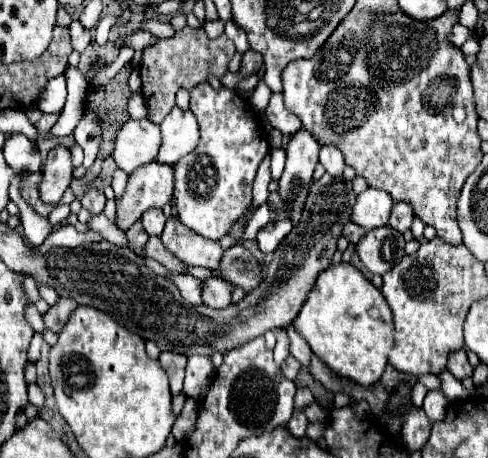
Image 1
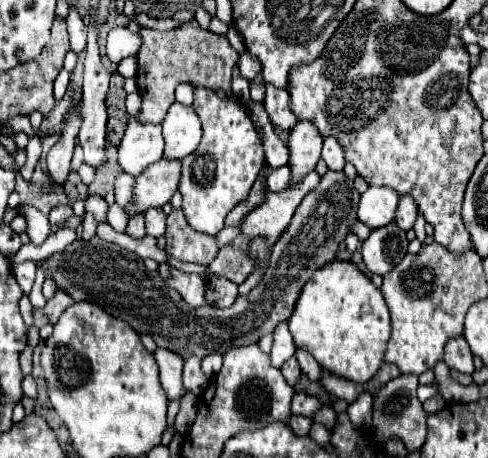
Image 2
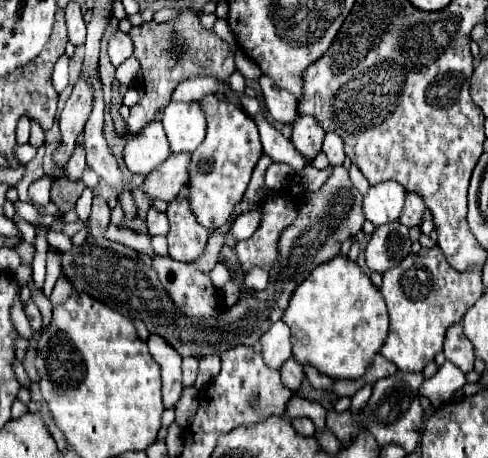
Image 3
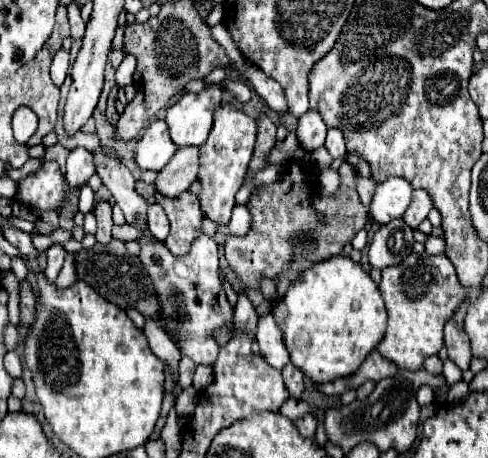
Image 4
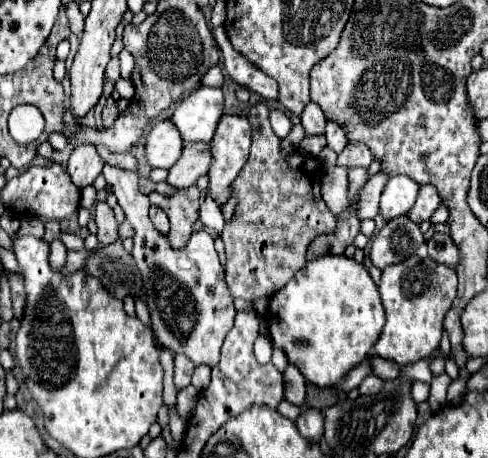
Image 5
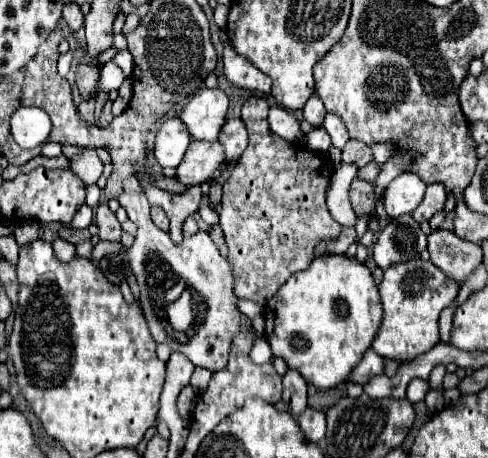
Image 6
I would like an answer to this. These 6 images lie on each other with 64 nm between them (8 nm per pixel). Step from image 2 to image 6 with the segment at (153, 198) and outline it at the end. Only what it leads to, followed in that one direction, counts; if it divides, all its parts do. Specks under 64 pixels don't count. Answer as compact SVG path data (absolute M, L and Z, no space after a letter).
M192 142L184 160L176 168L176 180L184 186L202 184L208 176L220 170L224 162L224 150L218 142Z

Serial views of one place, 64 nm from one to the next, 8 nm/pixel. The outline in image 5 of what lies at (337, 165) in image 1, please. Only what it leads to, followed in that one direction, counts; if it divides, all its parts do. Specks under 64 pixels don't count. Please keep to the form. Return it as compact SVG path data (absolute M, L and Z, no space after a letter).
M328 122L328 124L326 124L326 142L328 142L328 146L330 146L336 154L340 154L340 152L344 150L344 146L348 144L344 130L338 128L336 122Z

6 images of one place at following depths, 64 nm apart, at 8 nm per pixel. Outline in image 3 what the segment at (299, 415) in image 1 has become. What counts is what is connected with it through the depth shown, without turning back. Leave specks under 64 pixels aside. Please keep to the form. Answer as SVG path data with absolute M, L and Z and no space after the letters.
M292 418L290 422L300 436L314 436L314 432L316 432L314 422L310 418Z

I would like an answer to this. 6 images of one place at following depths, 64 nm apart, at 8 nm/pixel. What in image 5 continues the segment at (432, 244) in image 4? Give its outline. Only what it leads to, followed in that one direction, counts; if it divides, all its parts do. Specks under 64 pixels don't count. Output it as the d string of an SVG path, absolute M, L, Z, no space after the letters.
M434 234L430 240L428 240L428 256L442 264L450 264L452 268L456 268L458 264L458 248L454 246L452 238L448 234Z

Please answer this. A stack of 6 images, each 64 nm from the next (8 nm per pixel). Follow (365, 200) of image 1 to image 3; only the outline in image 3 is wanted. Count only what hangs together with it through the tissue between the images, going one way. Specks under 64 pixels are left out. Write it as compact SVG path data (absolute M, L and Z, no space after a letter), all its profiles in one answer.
M382 182L378 186L372 186L362 200L364 218L374 226L394 222L404 208L404 196L406 190L398 182Z

